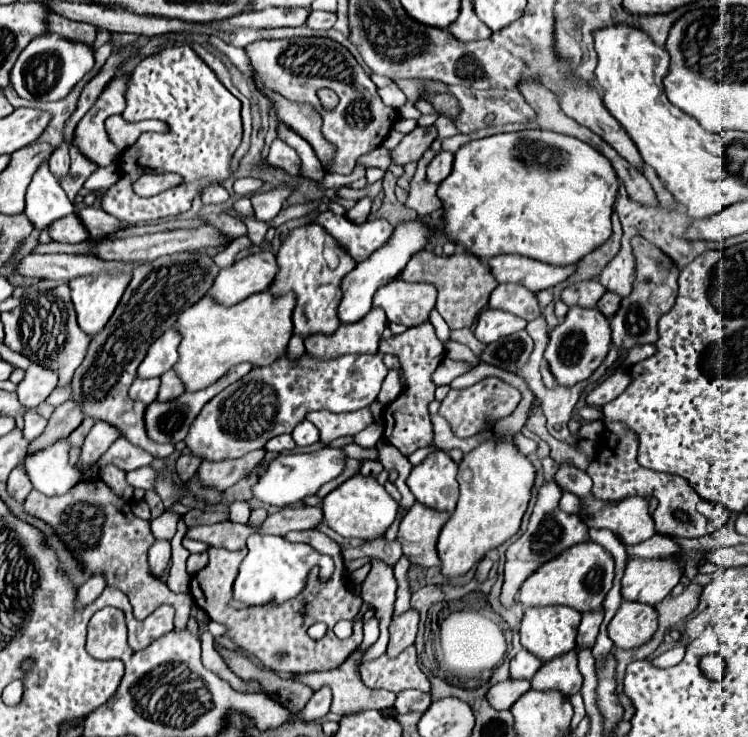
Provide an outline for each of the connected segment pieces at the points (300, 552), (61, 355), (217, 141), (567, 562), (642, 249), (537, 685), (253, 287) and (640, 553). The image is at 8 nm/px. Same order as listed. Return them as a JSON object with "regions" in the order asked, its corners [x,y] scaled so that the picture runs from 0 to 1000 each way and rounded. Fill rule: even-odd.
{"regions":[[[[344,720],[330,731],[330,745],[333,750],[322,764],[320,780],[311,794],[311,810],[330,821],[360,821],[392,813],[408,796],[410,777],[424,758],[424,748],[413,739],[386,737],[378,729]]],[[[79,387],[66,395],[33,395],[20,419],[1,425],[1,436],[7,446],[4,465],[12,474],[39,484],[44,493],[76,503],[79,522],[90,522],[95,517],[100,501],[108,495],[116,479],[122,457],[116,457],[116,452],[111,452],[103,441],[100,419],[92,403],[92,387]]],[[[253,61],[223,64],[207,77],[194,77],[172,102],[167,121],[167,151],[164,159],[172,164],[215,161],[226,170],[223,180],[191,180],[180,197],[167,202],[162,210],[162,246],[148,251],[138,267],[135,281],[172,303],[199,303],[218,294],[237,294],[253,286],[258,267],[277,248],[298,248],[309,232],[306,218],[311,205],[322,194],[322,137],[309,129],[290,102],[274,88],[274,83]],[[189,235],[239,235],[247,248],[218,259],[207,267],[186,267],[175,251]]],[[[782,734],[779,739],[766,739],[755,745],[747,756],[726,764],[694,799],[694,815],[702,824],[729,824],[729,821],[761,821],[777,832],[793,829],[806,821],[811,802],[820,796],[822,761],[814,748],[809,748],[795,734]]],[[[860,322],[846,324],[846,338],[849,338],[849,351],[852,351],[852,376],[849,376],[846,398],[830,408],[830,419],[817,433],[820,468],[828,474],[844,474],[846,468],[876,465],[881,460],[878,436],[886,425],[892,425],[900,417],[902,403],[905,403],[908,365],[902,362],[902,357],[878,335],[860,327]]],[[[755,886],[753,891],[742,891],[742,897],[731,897],[710,921],[713,935],[745,935],[755,946],[774,940],[779,919],[771,908],[771,886]]],[[[357,338],[330,346],[314,354],[309,362],[295,365],[279,400],[298,414],[314,414],[338,398],[360,392],[370,362],[368,346]]],[[[876,726],[849,742],[841,742],[838,750],[844,753],[852,753],[852,756],[862,756],[862,758],[870,758],[870,756],[902,756],[910,750],[908,739],[900,737],[894,729],[889,726]]]]}

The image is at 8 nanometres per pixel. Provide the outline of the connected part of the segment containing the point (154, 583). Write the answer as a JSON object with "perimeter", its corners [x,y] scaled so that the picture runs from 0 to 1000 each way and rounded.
{"perimeter":[[[132,647],[122,650],[119,655],[106,653],[95,666],[82,674],[63,674],[44,664],[33,677],[33,691],[41,699],[63,707],[92,739],[92,745],[103,756],[108,756],[116,775],[138,777],[143,794],[162,799],[178,821],[180,840],[194,840],[213,821],[223,818],[231,821],[237,832],[234,855],[250,851],[258,813],[253,807],[234,807],[215,786],[210,786],[199,775],[197,748],[207,734],[199,718],[199,707],[180,701],[175,693],[175,680],[156,674],[140,653],[135,653]]]}

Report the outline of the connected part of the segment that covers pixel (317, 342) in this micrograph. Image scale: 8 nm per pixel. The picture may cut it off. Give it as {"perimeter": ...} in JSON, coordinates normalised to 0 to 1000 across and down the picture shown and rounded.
{"perimeter":[[[499,417],[483,436],[472,441],[453,441],[443,455],[416,455],[408,460],[410,479],[437,487],[459,479],[504,479],[517,430],[512,419]]]}

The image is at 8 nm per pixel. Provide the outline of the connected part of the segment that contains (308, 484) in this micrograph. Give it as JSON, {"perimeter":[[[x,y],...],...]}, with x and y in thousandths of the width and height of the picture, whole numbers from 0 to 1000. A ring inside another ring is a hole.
{"perimeter":[[[432,607],[418,615],[376,617],[360,631],[357,642],[344,653],[344,658],[338,661],[338,669],[352,682],[360,682],[368,688],[381,688],[381,685],[397,682],[405,674],[421,672],[429,658],[453,647],[461,634],[461,623],[464,623],[464,617],[459,615],[459,609],[445,609],[445,607]]]}

